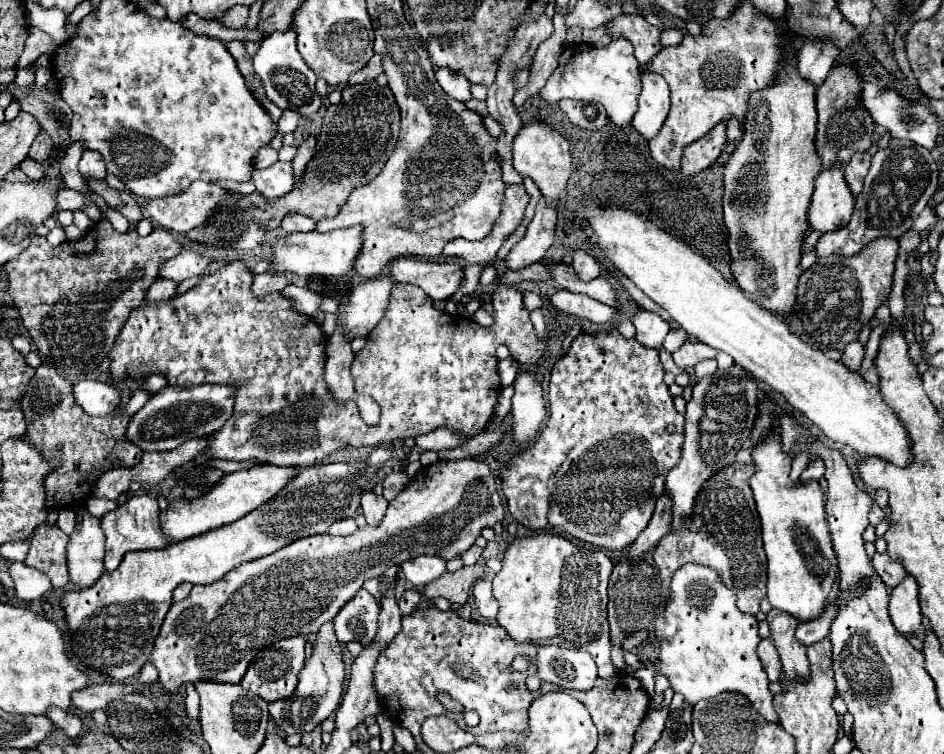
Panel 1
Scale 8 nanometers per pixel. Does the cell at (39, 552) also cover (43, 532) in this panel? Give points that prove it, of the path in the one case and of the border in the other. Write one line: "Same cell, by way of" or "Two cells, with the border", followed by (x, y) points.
Same cell, by way of (44, 543)

